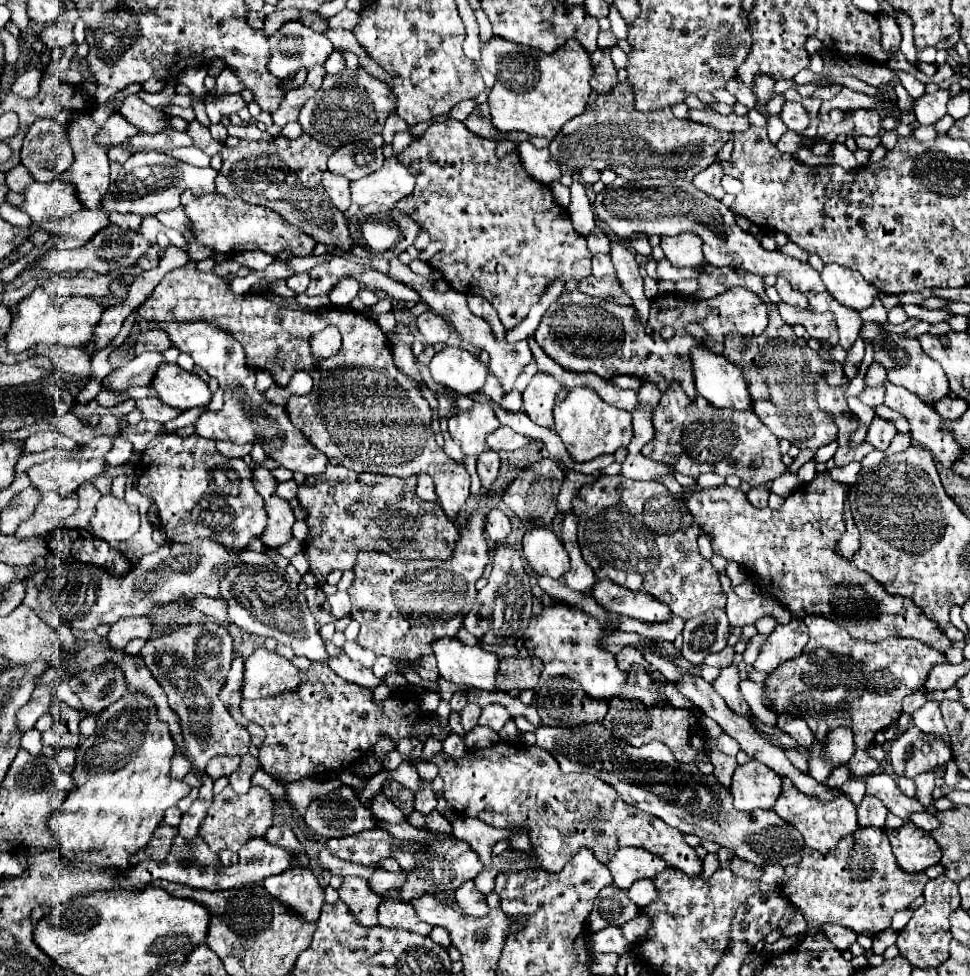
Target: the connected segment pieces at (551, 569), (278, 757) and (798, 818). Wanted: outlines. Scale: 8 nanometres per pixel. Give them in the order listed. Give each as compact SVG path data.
M533 528L525 534L523 554L529 566L541 576L561 578L569 568L567 550L549 528Z
M311 664L309 670L301 672L301 676L303 680L299 688L277 696L277 700L241 702L243 716L259 724L267 734L259 760L261 768L273 778L279 776L293 782L307 776L343 772L353 762L361 760L381 734L391 734L395 742L405 736L413 736L411 726L421 716L421 708L415 700L407 700L405 704L393 696L385 702L383 712L375 706L371 690L343 680L329 668L323 668L323 664Z
M785 780L783 782L783 792L781 792L779 800L775 802L773 810L803 834L805 846L809 846L813 850L819 850L819 852L833 850L841 838L845 838L845 836L849 836L857 830L857 820L855 820L857 808L847 798L847 794L837 796L837 800L831 802L831 804L819 804L819 800L811 800L809 796L799 792L791 782Z

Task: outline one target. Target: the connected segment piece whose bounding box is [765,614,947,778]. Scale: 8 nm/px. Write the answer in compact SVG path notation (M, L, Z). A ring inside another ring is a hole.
M809 614L803 620L809 628L809 642L803 648L799 660L789 660L783 668L777 668L765 682L771 694L773 708L791 716L807 720L815 736L823 736L827 728L849 726L855 734L855 760L849 770L853 778L865 778L879 770L879 762L865 754L867 744L873 742L877 730L893 726L901 716L901 702L905 696L915 694L927 682L933 666L947 662L941 652L919 644L911 638L887 638L879 644L853 640L847 630L827 620L821 614ZM851 656L855 662L847 664L843 658Z

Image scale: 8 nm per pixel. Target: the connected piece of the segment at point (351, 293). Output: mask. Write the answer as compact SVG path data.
M343 278L331 292L329 292L329 300L333 304L349 304L357 294L359 294L361 286L357 284L357 280L353 278Z

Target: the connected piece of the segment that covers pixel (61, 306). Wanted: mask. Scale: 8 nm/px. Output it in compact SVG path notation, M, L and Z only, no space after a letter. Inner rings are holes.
M45 288L35 292L17 304L17 318L5 336L9 354L19 354L35 344L57 344L57 346L83 346L91 340L91 330L103 314L103 304L89 296L49 296Z

